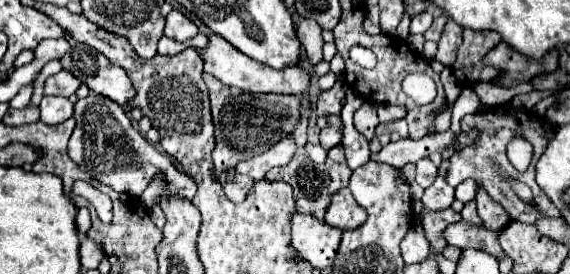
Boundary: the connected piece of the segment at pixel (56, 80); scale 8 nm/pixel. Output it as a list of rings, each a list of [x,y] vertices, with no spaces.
[[[62,69],[60,73],[52,75],[46,79],[44,83],[44,95],[60,95],[60,97],[70,97],[72,93],[76,93],[76,89],[80,87],[80,81],[66,69]]]

